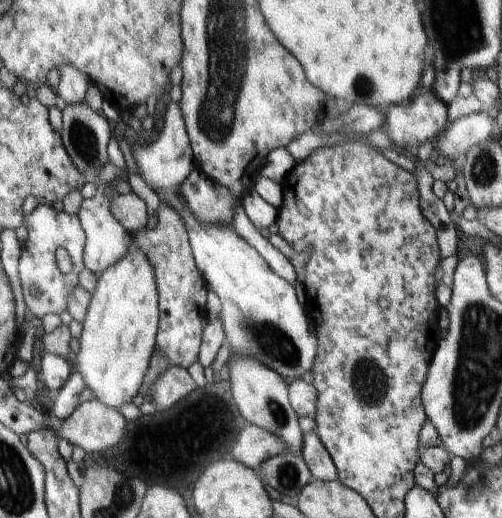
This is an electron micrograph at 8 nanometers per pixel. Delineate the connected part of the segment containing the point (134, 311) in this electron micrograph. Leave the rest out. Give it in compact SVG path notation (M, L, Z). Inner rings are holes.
M132 234L131 244L123 260L116 262L97 280L96 289L91 294L87 314L81 323L82 331L78 340L80 350L76 354L76 369L88 388L104 407L120 411L122 406L132 403L132 399L141 392L145 375L155 352L155 337L159 324L159 299L153 269L139 252Z

